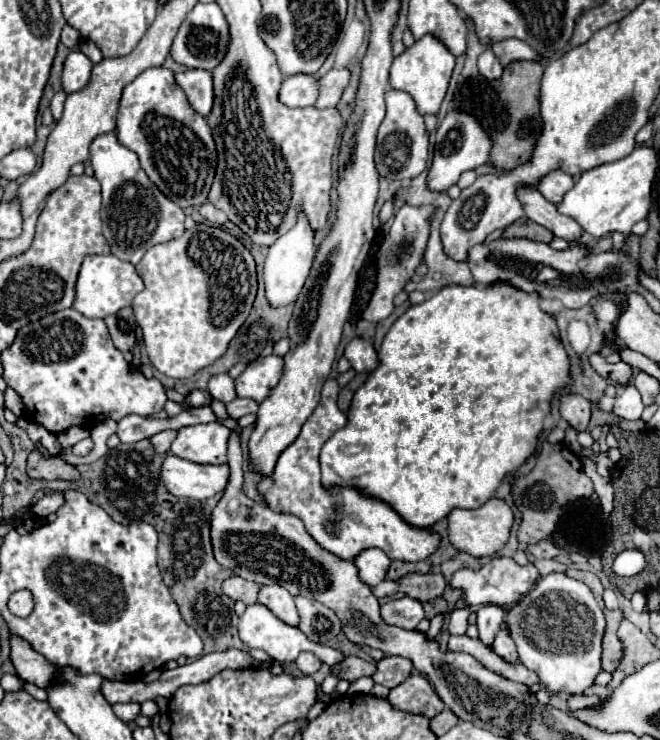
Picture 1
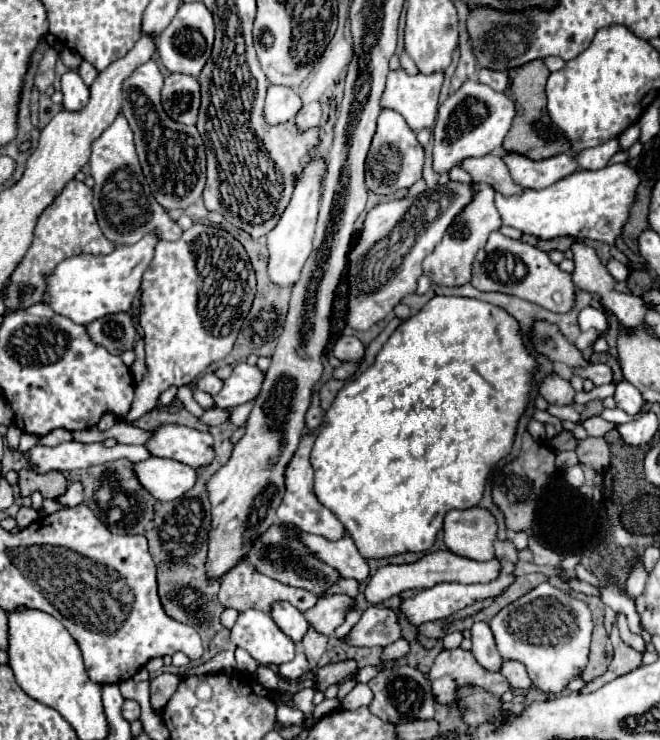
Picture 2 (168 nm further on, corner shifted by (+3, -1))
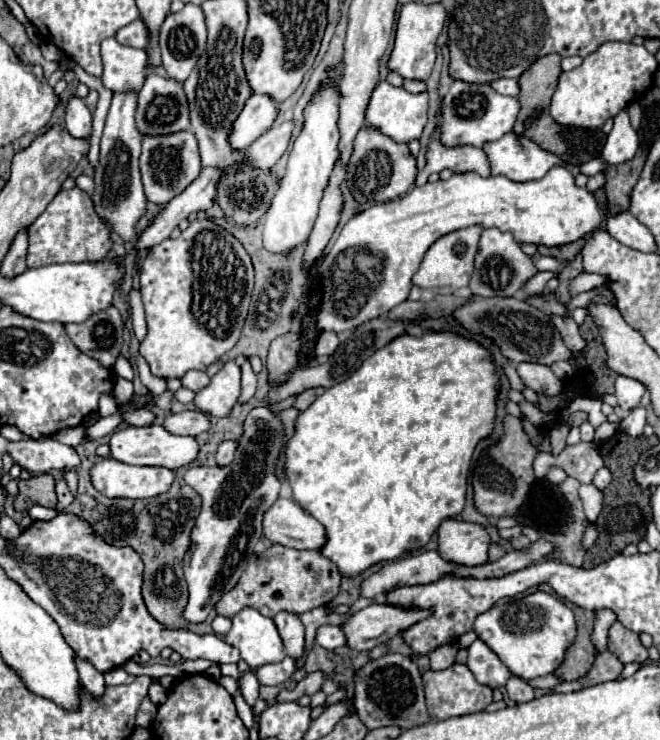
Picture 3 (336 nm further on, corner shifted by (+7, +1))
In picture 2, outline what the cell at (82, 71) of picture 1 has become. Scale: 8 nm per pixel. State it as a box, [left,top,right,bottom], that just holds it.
[61,70,89,110]

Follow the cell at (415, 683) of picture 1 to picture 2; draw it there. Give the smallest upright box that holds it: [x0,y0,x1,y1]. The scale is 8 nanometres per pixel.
[369,666,435,724]

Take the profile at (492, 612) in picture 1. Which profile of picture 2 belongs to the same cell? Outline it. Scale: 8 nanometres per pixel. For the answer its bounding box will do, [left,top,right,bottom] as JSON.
[471,620,501,670]

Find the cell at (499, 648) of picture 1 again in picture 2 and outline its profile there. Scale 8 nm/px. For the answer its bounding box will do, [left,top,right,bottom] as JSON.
[501,660,531,688]

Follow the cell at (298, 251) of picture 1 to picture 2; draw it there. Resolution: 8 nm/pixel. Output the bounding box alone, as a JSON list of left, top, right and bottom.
[267,160,325,288]

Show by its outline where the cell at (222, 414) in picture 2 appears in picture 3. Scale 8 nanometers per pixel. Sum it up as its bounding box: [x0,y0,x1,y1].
[163,410,211,436]

